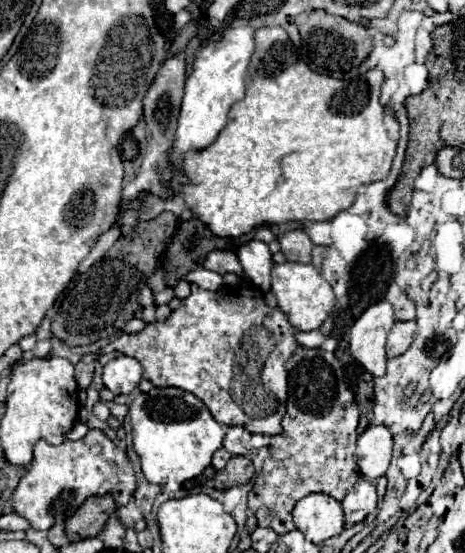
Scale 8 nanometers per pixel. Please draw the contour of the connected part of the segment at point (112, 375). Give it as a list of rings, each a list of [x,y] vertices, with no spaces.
[[[132,356],[112,358],[104,366],[104,386],[114,394],[130,394],[142,380],[142,366]]]

